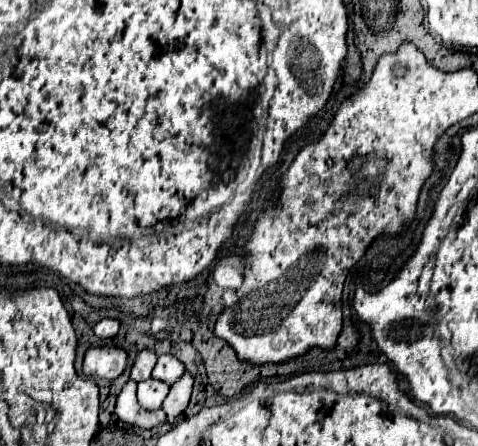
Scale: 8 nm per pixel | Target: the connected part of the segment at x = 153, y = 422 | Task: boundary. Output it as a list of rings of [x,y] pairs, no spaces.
[[[130,380],[122,392],[118,394],[118,402],[116,402],[116,414],[122,422],[130,424],[130,426],[140,426],[140,428],[154,428],[166,422],[166,414],[162,410],[156,412],[146,412],[138,406],[136,400],[136,382]]]

